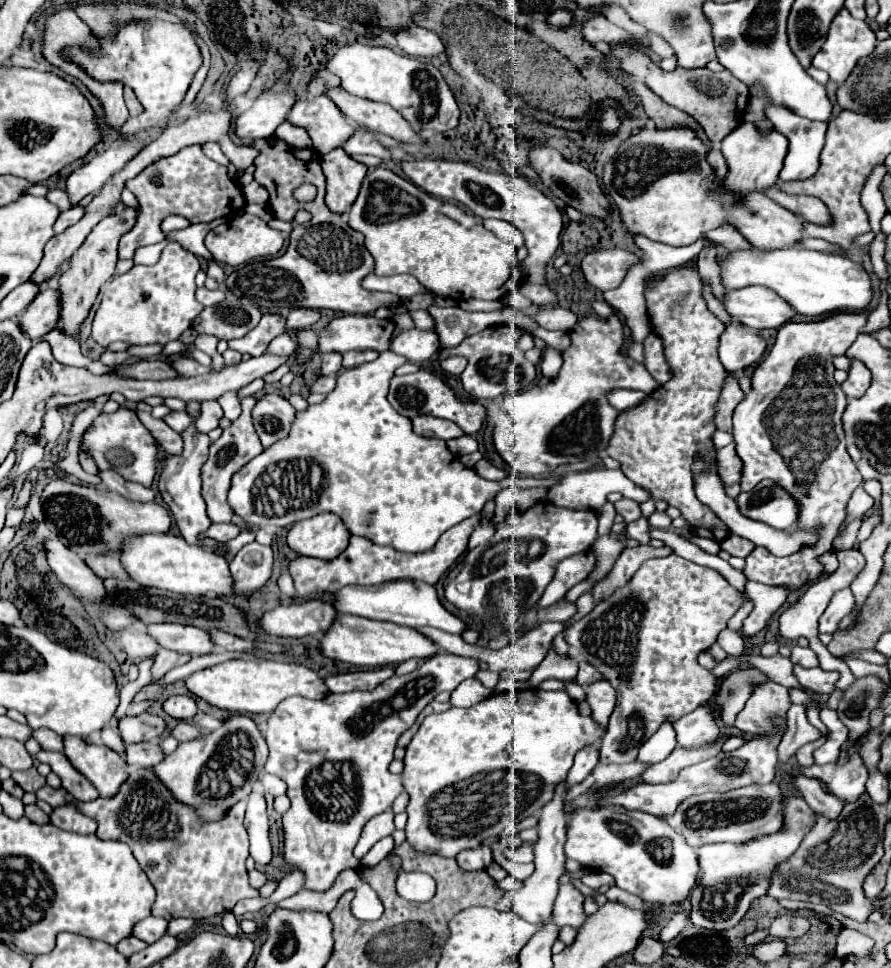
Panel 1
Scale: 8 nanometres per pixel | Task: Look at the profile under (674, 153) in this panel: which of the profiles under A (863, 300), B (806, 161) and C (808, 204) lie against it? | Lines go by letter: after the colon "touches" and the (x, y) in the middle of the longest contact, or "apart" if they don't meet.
A: touches (775, 249)
B: apart
C: touches (784, 207)

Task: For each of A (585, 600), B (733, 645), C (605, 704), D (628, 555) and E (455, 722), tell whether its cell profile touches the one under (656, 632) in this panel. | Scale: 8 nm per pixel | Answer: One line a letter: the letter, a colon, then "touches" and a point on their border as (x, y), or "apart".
A: touches (583, 616)
B: touches (719, 632)
C: touches (612, 686)
D: touches (633, 576)
E: touches (602, 737)

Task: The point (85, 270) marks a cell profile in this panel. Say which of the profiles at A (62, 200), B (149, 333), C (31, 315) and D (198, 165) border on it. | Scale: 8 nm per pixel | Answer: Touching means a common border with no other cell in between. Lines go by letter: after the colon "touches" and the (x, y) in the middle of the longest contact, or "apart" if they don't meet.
A: apart
B: touches (106, 282)
C: touches (60, 305)
D: touches (122, 235)

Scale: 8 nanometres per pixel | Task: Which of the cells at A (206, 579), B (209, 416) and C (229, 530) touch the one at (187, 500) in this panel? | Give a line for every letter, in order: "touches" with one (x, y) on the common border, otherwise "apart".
A: touches (195, 544)
B: touches (198, 431)
C: touches (210, 537)

